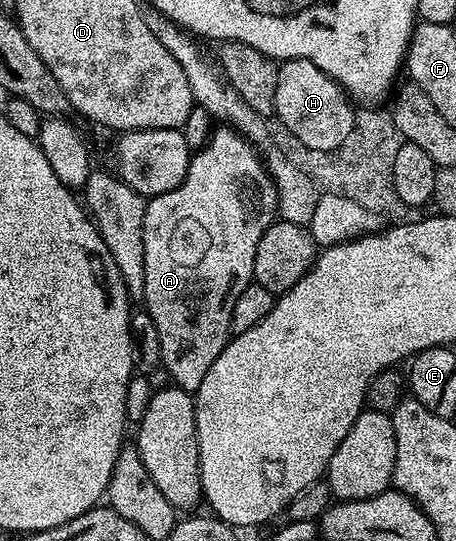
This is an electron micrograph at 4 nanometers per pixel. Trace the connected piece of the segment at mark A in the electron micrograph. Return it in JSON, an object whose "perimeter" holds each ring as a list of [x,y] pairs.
{"perimeter":[[[225,124],[211,129],[209,140],[200,149],[191,153],[188,172],[179,186],[172,188],[172,192],[157,194],[147,201],[144,212],[144,292],[141,301],[146,302],[145,313],[152,316],[152,324],[156,324],[156,332],[160,336],[161,369],[166,370],[167,376],[170,377],[167,379],[181,390],[198,391],[200,384],[204,381],[204,376],[208,376],[208,368],[212,368],[212,360],[220,356],[220,352],[230,341],[232,337],[230,321],[232,320],[232,308],[236,304],[236,296],[240,296],[240,292],[244,292],[244,288],[248,288],[254,281],[256,248],[260,244],[260,236],[264,236],[266,229],[276,220],[277,209],[278,193],[274,182],[270,179],[270,173],[266,170],[262,155],[251,146],[248,139],[243,138],[238,131],[230,129]]]}

